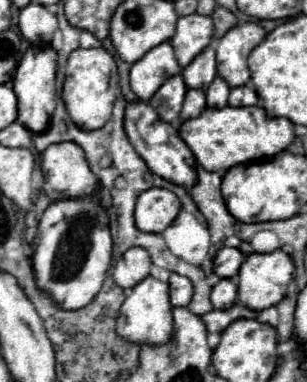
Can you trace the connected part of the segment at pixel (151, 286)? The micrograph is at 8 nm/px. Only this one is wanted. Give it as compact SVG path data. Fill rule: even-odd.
M148 276L138 286L134 286L120 308L116 330L120 338L126 338L126 342L134 342L140 346L142 342L150 342L150 346L160 346L162 342L166 342L166 338L172 338L174 318L172 318L172 304L168 298L168 284Z

